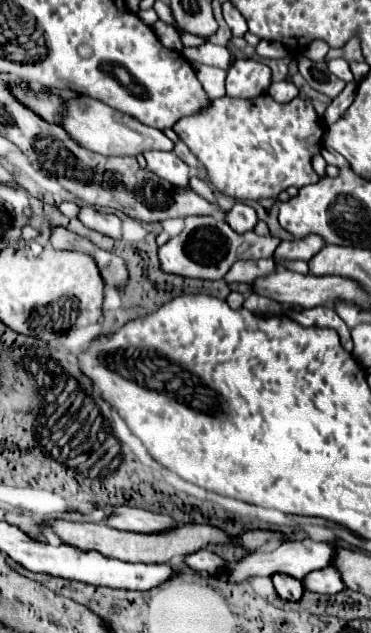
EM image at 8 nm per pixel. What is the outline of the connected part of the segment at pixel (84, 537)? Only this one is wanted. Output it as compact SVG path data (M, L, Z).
M50 519L44 523L50 531L54 531L62 543L78 547L82 551L98 551L104 557L120 559L126 563L168 563L182 559L184 555L196 553L204 543L226 543L230 541L228 535L224 535L220 529L212 525L180 525L180 529L172 529L172 533L160 533L160 535L140 535L140 533L128 533L118 531L108 525L98 523L70 523L64 519Z

